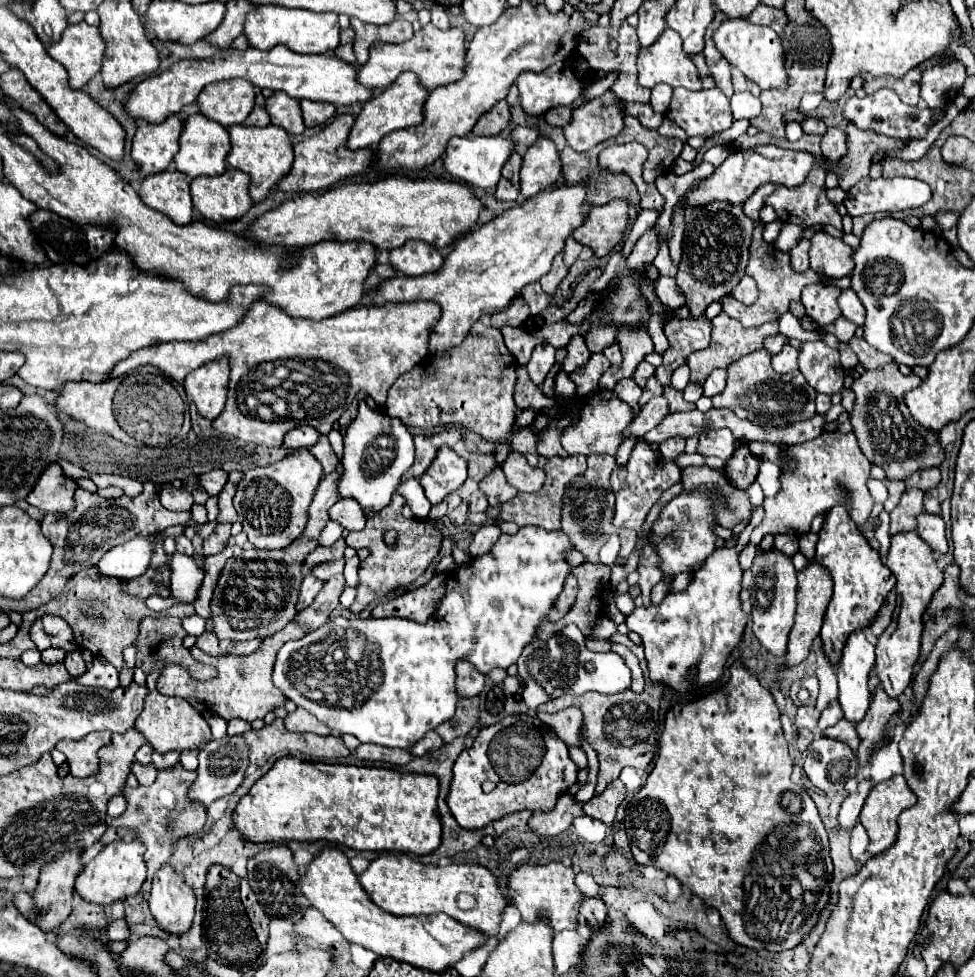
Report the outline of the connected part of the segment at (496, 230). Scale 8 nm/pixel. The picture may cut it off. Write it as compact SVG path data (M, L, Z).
M555 186L527 198L523 204L505 210L495 220L459 238L451 246L441 270L423 276L395 276L385 280L377 290L371 290L373 304L385 302L413 302L431 300L443 308L441 320L431 332L429 354L443 354L445 350L459 346L467 336L473 322L483 312L503 310L513 298L519 296L523 286L539 280L549 272L553 258L563 250L565 240L577 230L589 212L585 202L585 186Z

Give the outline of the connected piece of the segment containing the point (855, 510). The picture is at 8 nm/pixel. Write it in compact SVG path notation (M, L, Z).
M823 432L819 438L787 448L787 454L797 460L795 470L781 472L781 490L773 498L765 498L765 518L753 528L751 542L759 544L765 534L793 534L803 536L811 532L811 522L817 514L831 510L837 504L845 504L853 520L865 520L871 514L873 498L867 490L867 478L871 462L857 446L855 434Z

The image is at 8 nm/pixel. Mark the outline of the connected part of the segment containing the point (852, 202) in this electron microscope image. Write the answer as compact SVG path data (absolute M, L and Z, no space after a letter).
M863 178L847 192L845 206L849 216L913 210L931 200L927 182L913 178Z

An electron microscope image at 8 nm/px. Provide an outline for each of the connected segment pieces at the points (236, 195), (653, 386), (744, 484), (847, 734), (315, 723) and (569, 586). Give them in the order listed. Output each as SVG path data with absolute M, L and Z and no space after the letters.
M229 168L221 176L201 176L191 182L193 206L203 218L213 222L239 220L253 206L249 196L251 178L245 172Z
M651 376L651 378L647 380L647 386L643 388L643 396L641 396L639 404L641 404L641 406L645 406L653 396L659 396L659 394L663 394L663 386L657 382L657 378L655 378L655 376Z
M741 446L735 450L731 460L727 460L723 472L735 488L745 490L755 482L755 476L759 472L759 460L751 458L751 452L747 452L747 446Z
M843 718L839 724L835 724L833 728L825 730L825 736L837 738L837 740L845 742L851 750L859 748L859 744L861 744L861 738L859 738L859 734L857 734L857 730L855 730L855 722L847 722L845 718Z
M297 708L295 712L291 712L285 718L285 726L291 732L313 732L313 734L319 734L319 736L329 736L333 732L327 724L319 722L311 712L307 712L303 708Z
M569 574L567 582L565 582L565 588L563 588L563 594L559 596L559 600L555 604L555 610L551 610L551 614L549 614L551 622L557 622L559 618L563 618L571 610L571 606L575 602L575 596L577 596L577 590L579 590L577 580L575 580L573 574Z

